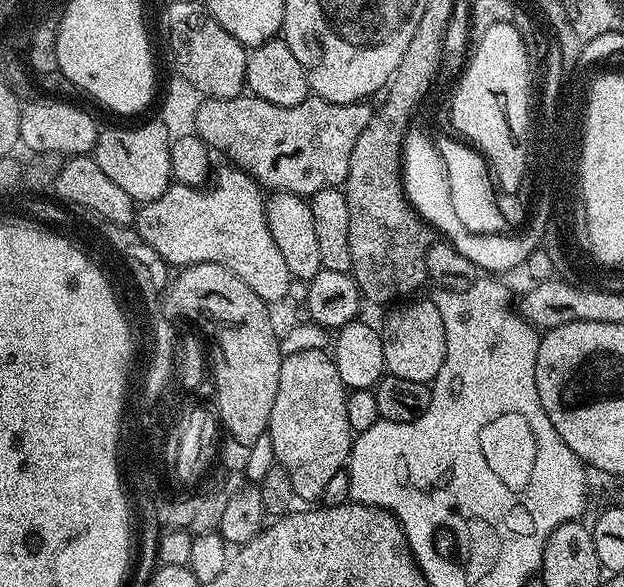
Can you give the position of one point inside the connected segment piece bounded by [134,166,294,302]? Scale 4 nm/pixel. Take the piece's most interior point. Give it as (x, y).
(225, 225)

